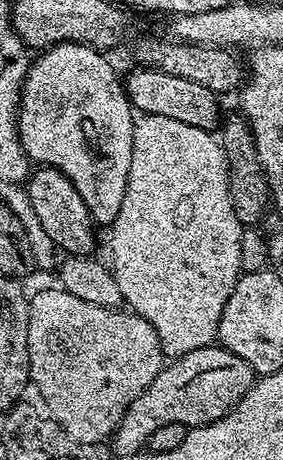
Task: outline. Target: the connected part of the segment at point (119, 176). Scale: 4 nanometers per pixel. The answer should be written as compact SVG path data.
M61 43L54 45L51 49L44 49L38 54L39 57L30 62L27 67L27 74L23 80L23 92L19 95L19 138L21 147L27 152L27 157L31 162L39 167L50 167L60 169L77 187L77 195L85 203L85 207L91 212L91 220L99 227L110 227L117 219L121 211L121 203L125 200L125 187L129 183L129 163L133 163L133 131L137 120L133 112L133 106L127 98L127 90L121 77L115 74L115 69L106 61L104 54L97 49L90 49L87 45L78 45L77 43Z

